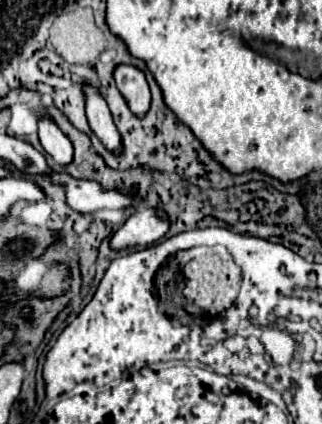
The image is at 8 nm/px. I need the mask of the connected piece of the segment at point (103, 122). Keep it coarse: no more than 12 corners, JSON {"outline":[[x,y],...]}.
{"outline":[[89,87],[87,119],[93,135],[113,155],[123,151],[121,133],[107,103]]}

